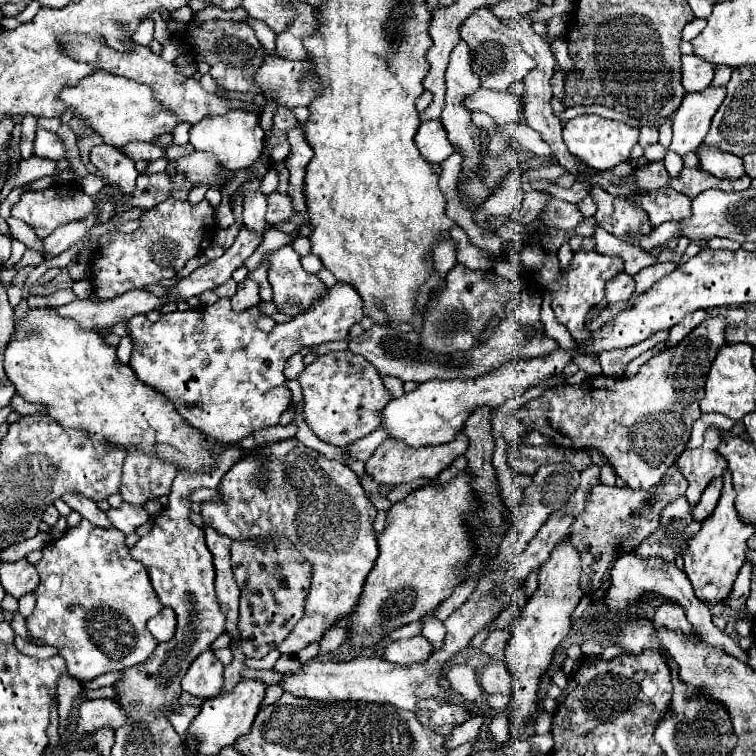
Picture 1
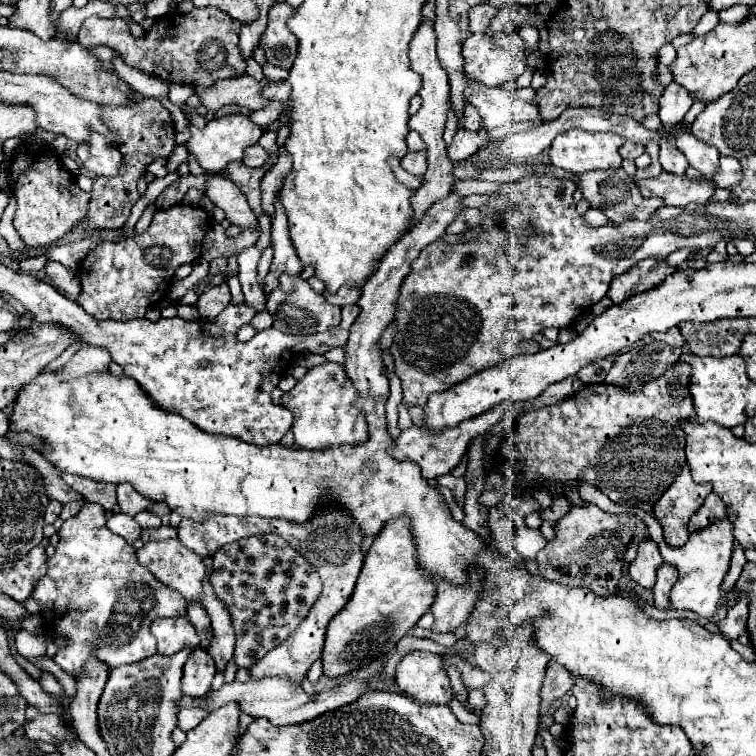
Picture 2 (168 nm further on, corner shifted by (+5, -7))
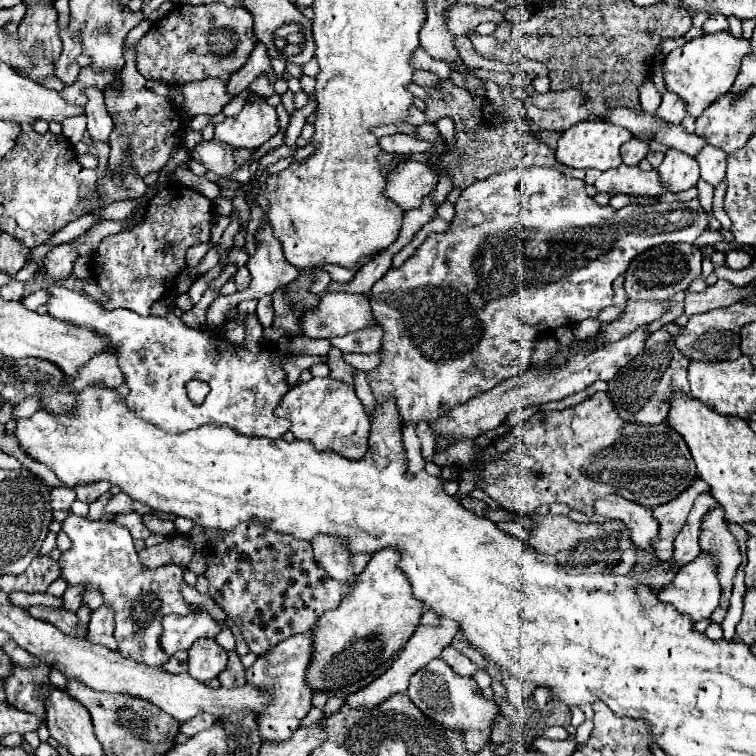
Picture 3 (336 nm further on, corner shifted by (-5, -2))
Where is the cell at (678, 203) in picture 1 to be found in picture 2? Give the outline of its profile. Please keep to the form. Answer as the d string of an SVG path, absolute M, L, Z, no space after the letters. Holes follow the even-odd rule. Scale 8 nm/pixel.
M616 169L616 171L590 171L590 173L582 173L578 177L580 177L578 189L592 203L592 207L602 209L612 223L622 223L626 219L646 221L646 219L650 219L650 215L660 205L664 205L660 199L644 199L640 195L640 191L636 189L636 185L632 183L632 177L624 169Z

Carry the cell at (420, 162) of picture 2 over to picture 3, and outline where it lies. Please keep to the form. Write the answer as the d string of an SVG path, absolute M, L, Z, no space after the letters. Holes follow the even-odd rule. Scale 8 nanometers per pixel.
M416 160L400 162L386 178L386 196L404 210L414 208L422 200L422 194L430 194L438 184L438 174L428 164Z

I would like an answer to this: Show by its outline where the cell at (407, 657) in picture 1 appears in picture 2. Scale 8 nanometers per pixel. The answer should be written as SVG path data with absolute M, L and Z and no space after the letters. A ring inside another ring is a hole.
M412 651L402 657L396 667L396 683L404 695L420 705L448 707L454 699L442 659L428 651Z

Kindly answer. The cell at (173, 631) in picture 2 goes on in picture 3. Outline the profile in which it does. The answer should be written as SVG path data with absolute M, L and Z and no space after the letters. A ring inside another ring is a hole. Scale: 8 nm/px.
M208 612L190 616L170 614L162 620L162 646L168 656L188 650L198 638L214 638L220 632L218 622Z

